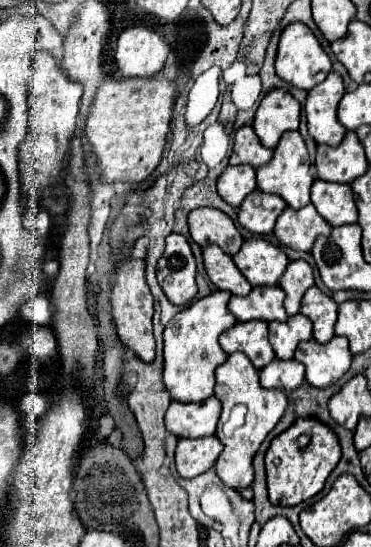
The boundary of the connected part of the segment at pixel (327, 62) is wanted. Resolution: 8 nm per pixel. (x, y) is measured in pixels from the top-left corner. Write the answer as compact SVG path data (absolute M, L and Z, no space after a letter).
M291 22L281 32L277 58L275 58L275 70L277 70L277 76L283 78L285 82L289 82L301 90L309 90L309 88L317 86L321 80L325 80L325 76L331 70L331 58L321 48L315 34L303 22Z

